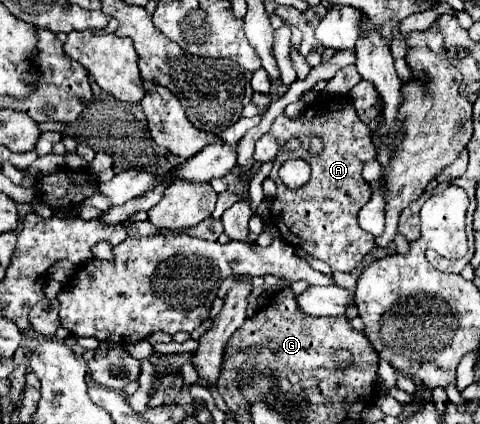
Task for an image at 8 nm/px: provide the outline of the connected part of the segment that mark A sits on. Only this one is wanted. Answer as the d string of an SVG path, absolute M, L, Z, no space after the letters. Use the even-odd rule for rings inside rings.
M340 98L340 102L330 100L326 104L318 104L316 100L308 104L296 120L282 114L274 120L270 132L276 136L278 144L284 144L292 136L302 142L300 150L286 152L274 160L270 178L276 182L278 194L270 208L272 222L280 230L282 238L292 246L306 250L310 256L326 262L332 270L352 272L376 246L374 236L358 226L358 210L370 200L370 184L364 182L362 168L366 162L376 160L376 148L368 144L370 128L356 116L354 108L344 104ZM312 136L318 136L324 142L324 150L320 154L310 152ZM290 158L302 158L312 166L312 178L300 190L288 190L278 178L278 168Z

